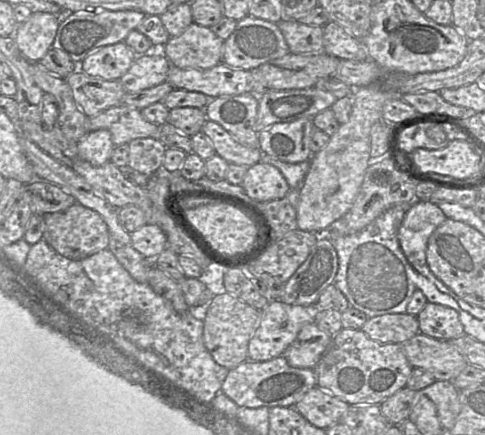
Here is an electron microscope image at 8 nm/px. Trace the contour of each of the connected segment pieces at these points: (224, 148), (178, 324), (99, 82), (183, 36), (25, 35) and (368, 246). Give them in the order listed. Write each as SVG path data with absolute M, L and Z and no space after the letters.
M207 119L201 131L211 142L215 154L228 163L249 167L260 162L262 152L259 148L242 144L218 123Z
M42 238L31 245L24 268L52 298L108 336L118 347L146 367L160 373L205 402L211 402L218 393L222 393L221 387L229 369L217 364L204 344L204 310L189 308L186 313L176 312L147 283L136 281L110 250L104 249L81 260L72 260L56 252Z
M79 68L66 78L66 82L71 88L74 100L89 118L122 104L122 98L127 93L119 80L93 77Z
M192 23L164 45L171 66L182 69L208 69L222 60L223 40L209 27Z
M34 12L17 25L13 38L26 59L38 62L51 49L58 26L58 15Z
M395 206L362 231L331 239L338 255L338 271L333 285L345 295L351 307L362 311L368 318L405 313L417 290L414 276L424 277L408 262L398 239L398 230L408 207Z

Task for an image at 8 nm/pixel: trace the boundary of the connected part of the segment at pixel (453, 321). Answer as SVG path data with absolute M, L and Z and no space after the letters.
M428 302L416 317L419 333L439 340L452 340L464 335L459 313L453 308Z

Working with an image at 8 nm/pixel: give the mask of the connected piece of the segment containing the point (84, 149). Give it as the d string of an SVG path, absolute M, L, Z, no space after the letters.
M106 129L88 131L77 143L78 157L94 166L110 161L114 143Z

